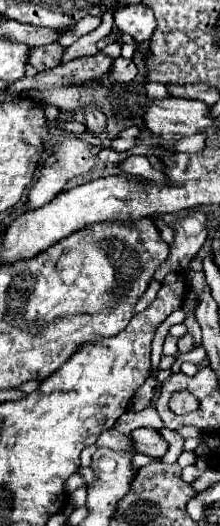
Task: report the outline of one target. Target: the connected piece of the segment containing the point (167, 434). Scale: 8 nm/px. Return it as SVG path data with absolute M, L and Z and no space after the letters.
M162 429L160 431L162 437L170 443L170 451L160 459L162 463L176 463L176 459L180 457L180 453L184 451L184 437L176 431L170 431L170 429Z

